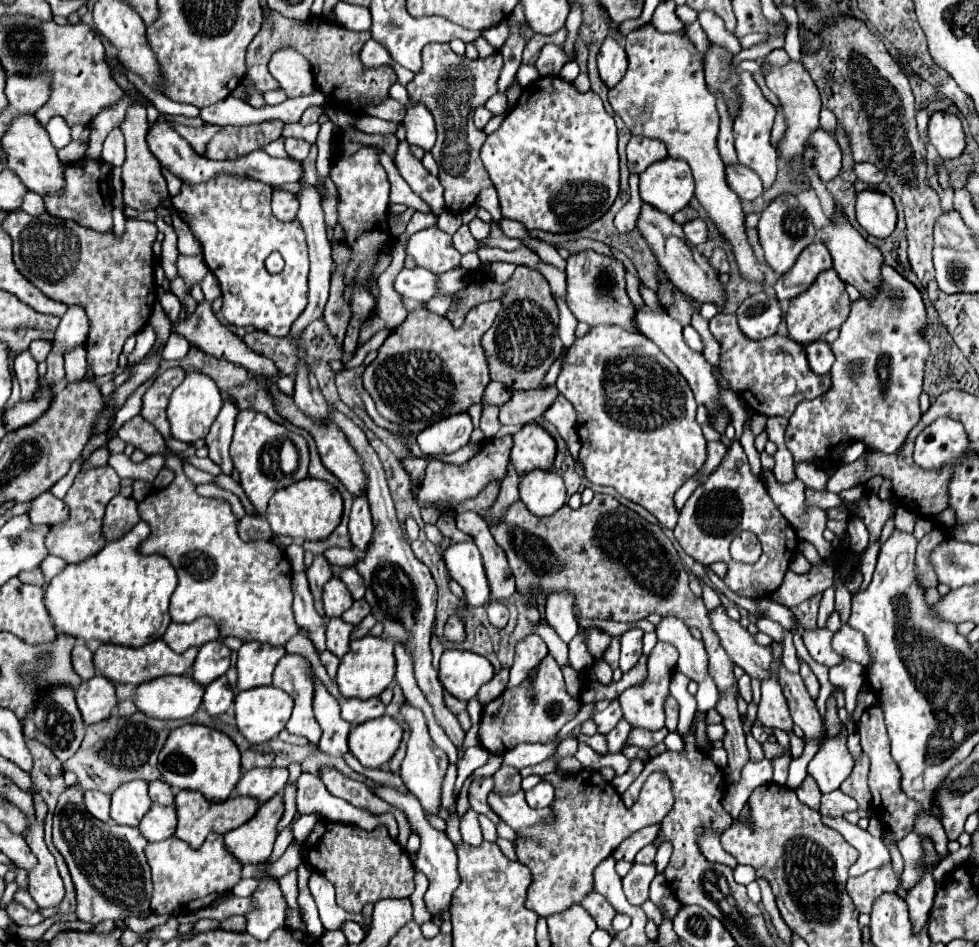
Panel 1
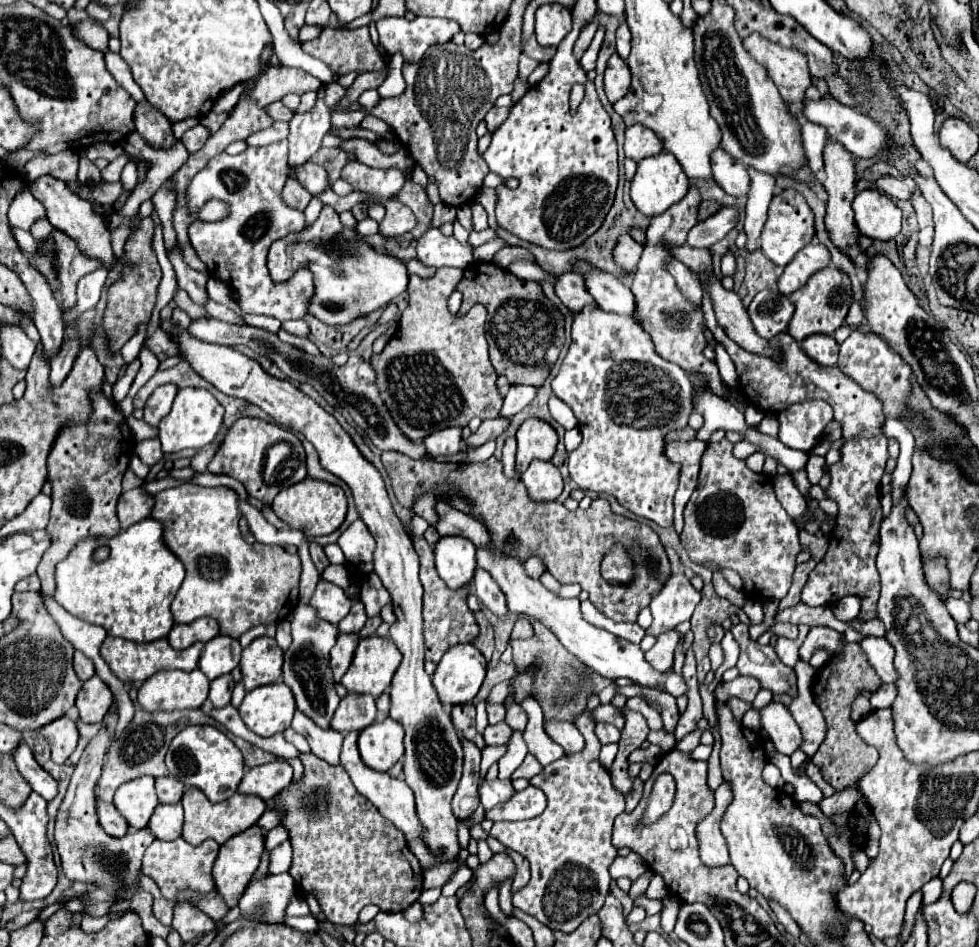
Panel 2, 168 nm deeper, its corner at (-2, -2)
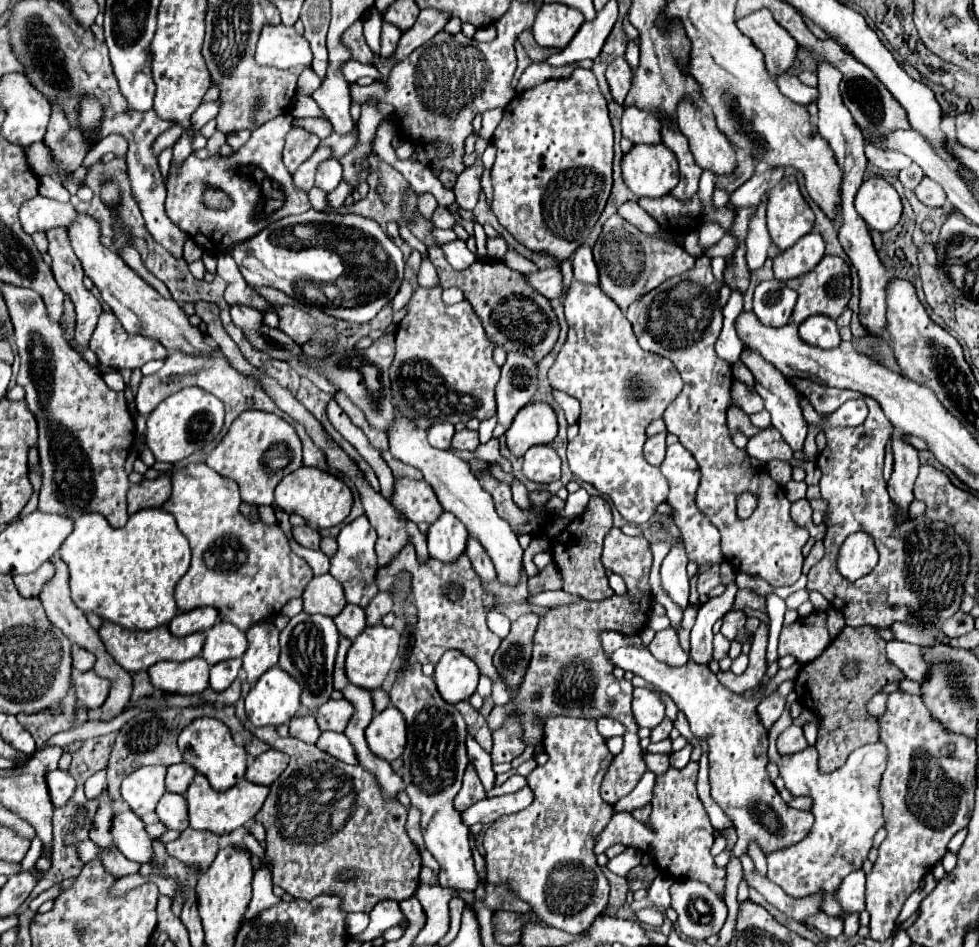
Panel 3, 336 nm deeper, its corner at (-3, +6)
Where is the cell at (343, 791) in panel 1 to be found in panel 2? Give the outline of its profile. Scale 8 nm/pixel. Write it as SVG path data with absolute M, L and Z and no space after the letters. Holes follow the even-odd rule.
M301 754L299 758L305 766L305 780L301 784L291 782L275 798L275 806L287 810L283 826L289 830L289 840L293 846L293 864L289 874L293 876L297 888L303 892L313 892L327 920L333 924L353 924L361 908L367 904L375 904L383 912L403 912L421 896L423 868L409 850L401 830L385 820L365 796L357 794L357 788L341 766L331 766L315 754Z

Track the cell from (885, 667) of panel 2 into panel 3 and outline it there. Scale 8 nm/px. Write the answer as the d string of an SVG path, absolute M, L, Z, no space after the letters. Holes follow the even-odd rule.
M888 642L886 646L886 656L892 664L896 664L906 678L916 680L916 682L926 682L928 678L928 662L924 660L924 650L920 646L914 644L906 644L906 642Z

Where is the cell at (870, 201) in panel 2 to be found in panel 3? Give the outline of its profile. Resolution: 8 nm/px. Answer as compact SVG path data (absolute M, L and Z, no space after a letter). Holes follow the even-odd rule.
M880 176L864 180L856 194L854 206L864 222L878 232L892 230L902 214L902 202L896 188Z

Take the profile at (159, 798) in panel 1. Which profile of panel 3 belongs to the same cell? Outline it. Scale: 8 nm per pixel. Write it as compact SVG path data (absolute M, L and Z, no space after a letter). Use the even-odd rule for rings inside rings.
M174 764L168 766L168 774L166 774L166 790L168 792L176 792L176 788L188 788L192 778L194 778L196 770L188 764Z

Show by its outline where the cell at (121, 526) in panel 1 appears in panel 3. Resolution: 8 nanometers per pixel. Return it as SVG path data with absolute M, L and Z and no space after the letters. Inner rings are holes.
M162 474L156 480L142 480L132 484L128 490L128 514L134 514L142 508L162 506L172 494L172 482L168 474Z

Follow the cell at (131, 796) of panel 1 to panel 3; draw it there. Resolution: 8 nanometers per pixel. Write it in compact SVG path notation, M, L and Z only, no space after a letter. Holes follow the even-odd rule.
M142 766L128 774L122 782L122 798L134 814L144 816L156 810L158 800L164 796L166 766Z

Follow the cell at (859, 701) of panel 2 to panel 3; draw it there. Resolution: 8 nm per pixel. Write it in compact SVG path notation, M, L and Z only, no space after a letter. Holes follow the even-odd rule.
M878 693L870 699L867 704L867 710L870 715L877 717L885 713L887 696L886 693Z

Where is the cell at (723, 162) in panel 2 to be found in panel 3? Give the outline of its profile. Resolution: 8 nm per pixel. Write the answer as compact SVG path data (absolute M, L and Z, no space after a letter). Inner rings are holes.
M682 100L678 104L678 108L676 108L676 122L678 122L682 134L688 138L690 152L694 154L694 160L696 160L696 164L700 168L710 168L716 176L734 172L734 168L736 168L736 152L734 152L732 144L726 140L726 136L718 130L716 118L708 108L704 108L702 104L690 102L690 100Z

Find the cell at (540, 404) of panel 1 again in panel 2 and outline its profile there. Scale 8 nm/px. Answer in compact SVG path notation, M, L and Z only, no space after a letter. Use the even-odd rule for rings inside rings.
M503 416L493 418L493 420L483 420L483 424L479 426L479 430L475 434L471 434L465 440L465 444L469 444L469 446L481 446L481 444L485 444L489 440L495 440L497 436L501 436L507 430L509 422L511 420L509 418L503 418Z

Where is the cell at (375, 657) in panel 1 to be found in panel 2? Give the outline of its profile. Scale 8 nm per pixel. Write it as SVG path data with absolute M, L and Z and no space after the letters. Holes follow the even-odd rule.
M361 638L341 684L347 688L347 692L371 694L373 698L379 698L391 686L391 678L399 662L401 652L389 638Z

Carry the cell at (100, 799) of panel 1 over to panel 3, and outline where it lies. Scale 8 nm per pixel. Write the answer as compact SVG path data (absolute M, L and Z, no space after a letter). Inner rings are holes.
M130 810L118 812L114 818L114 840L118 850L138 864L154 864L152 838L144 830L144 822Z

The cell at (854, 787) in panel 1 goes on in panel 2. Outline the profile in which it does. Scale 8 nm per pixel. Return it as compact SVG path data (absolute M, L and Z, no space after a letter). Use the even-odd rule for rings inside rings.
M847 644L843 658L841 660L831 658L827 666L831 666L831 676L827 678L827 686L823 684L821 676L817 676L813 686L815 702L827 720L827 736L819 746L813 762L821 766L825 778L831 782L835 790L845 790L853 782L857 782L865 774L865 770L873 768L873 764L877 764L879 758L877 750L873 746L865 746L865 742L861 742L861 738L857 736L855 722L851 720L851 702L861 688L875 692L881 686L881 680L877 680L877 674L873 674L873 668L867 664L867 658L865 654L861 654L858 644Z

